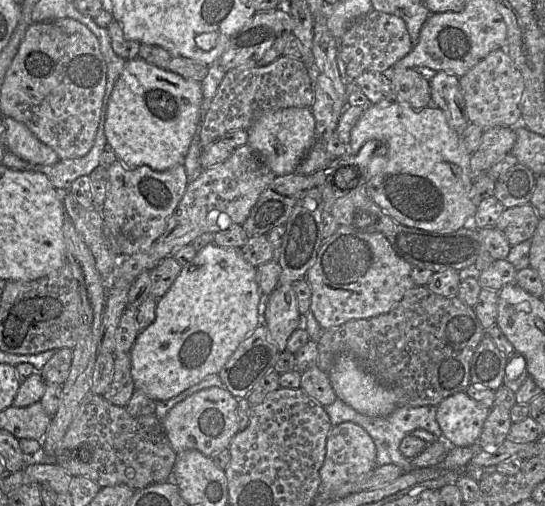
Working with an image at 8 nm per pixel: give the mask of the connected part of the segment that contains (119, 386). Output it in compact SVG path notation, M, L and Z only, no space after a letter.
M129 353L115 354L113 381L103 397L114 405L126 407L134 390Z

